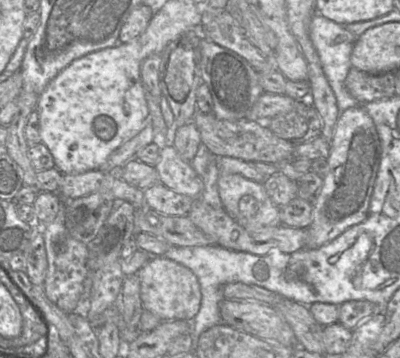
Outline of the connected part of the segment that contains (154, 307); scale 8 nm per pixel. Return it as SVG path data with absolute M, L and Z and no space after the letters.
M154 256L137 273L140 278L140 297L145 310L163 321L192 320L196 316L202 294L198 279L190 269L164 256Z

